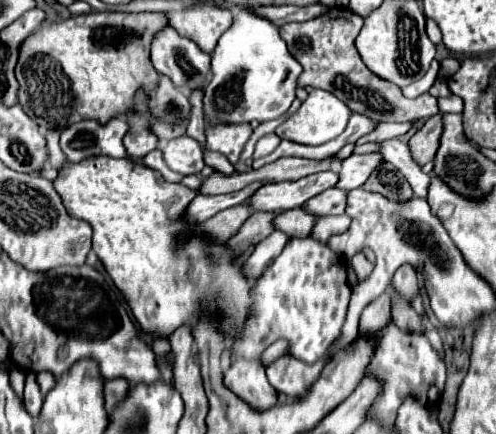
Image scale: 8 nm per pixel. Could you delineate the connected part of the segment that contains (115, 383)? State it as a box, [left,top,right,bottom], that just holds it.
[103,378,129,414]

